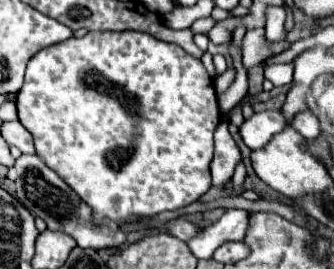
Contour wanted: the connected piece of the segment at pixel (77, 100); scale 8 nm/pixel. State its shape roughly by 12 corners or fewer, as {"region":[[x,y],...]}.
{"region":[[89,31],[17,93],[35,153],[123,223],[197,201],[221,109],[179,45]]}

